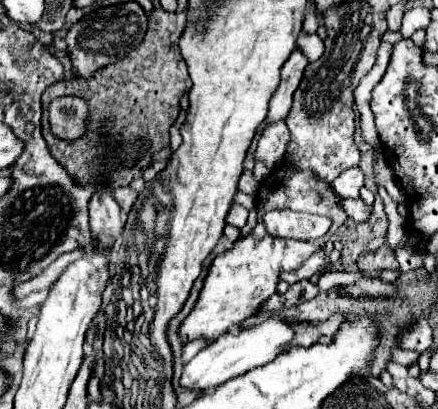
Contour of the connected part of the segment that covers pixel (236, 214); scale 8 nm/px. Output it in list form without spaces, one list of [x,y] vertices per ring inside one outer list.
[[[235,202],[235,204],[231,206],[229,214],[227,214],[227,224],[237,226],[237,228],[243,228],[243,226],[245,226],[245,222],[247,222],[247,208]]]

